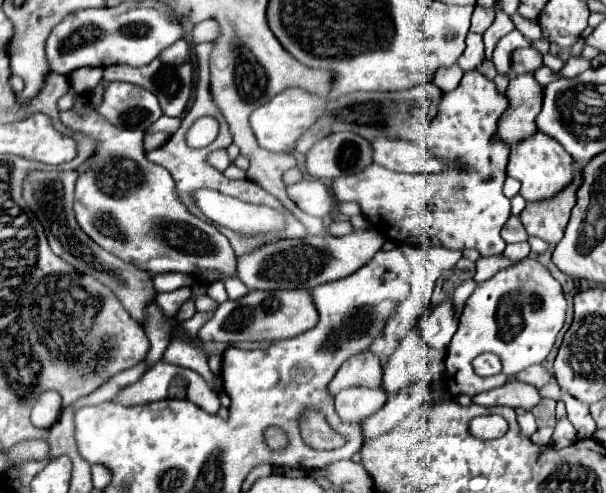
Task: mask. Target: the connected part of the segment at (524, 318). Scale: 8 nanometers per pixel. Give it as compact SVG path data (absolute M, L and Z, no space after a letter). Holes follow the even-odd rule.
M525 257L517 265L499 271L491 279L479 283L467 299L459 317L459 329L453 335L441 383L447 395L477 395L481 391L501 385L509 371L523 371L529 365L543 363L555 345L557 333L563 329L567 301L561 283L533 257ZM481 353L493 353L501 359L503 371L493 377L479 377L471 365Z

